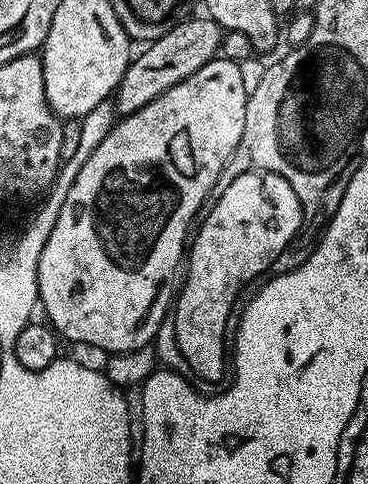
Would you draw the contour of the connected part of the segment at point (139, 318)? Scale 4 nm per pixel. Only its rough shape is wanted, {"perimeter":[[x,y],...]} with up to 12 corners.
{"perimeter":[[224,55],[95,147],[39,255],[62,338],[144,349],[243,135]]}

